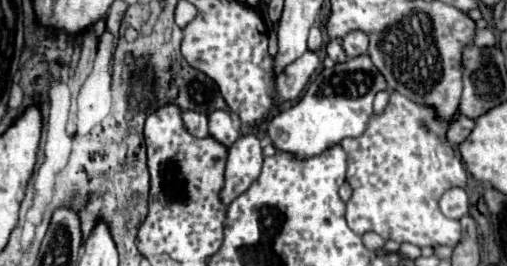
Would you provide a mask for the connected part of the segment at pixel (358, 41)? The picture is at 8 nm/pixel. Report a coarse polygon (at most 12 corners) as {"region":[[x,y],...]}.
{"region":[[352,31],[344,37],[342,47],[348,57],[368,51],[368,35]]}

